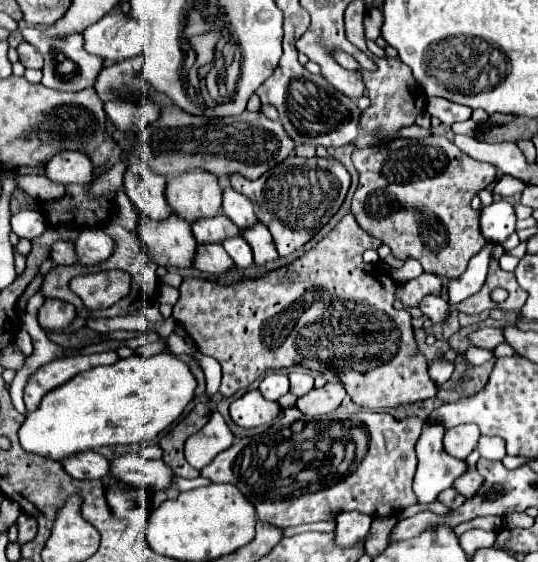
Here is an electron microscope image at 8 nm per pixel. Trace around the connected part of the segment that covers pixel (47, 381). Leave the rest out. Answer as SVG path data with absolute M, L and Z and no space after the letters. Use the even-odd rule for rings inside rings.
M108 350L108 352L98 352L98 354L80 354L80 356L58 358L58 360L52 360L48 364L40 366L28 378L28 382L24 386L24 402L26 402L28 412L38 408L38 404L46 392L64 384L72 376L86 372L86 370L92 370L96 366L112 364L116 360L118 360L118 354L114 350Z

